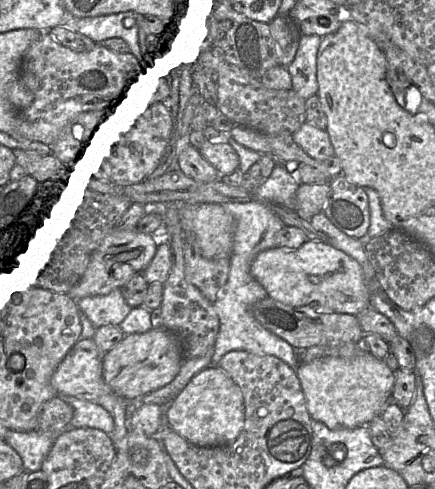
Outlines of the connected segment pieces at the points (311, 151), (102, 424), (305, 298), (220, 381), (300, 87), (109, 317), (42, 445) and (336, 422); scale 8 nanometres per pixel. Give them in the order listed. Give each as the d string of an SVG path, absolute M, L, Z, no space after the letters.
M306 121L292 133L292 137L305 153L318 161L324 161L334 155L334 149L326 130Z
M58 395L69 403L74 410L70 421L70 427L90 427L111 434L114 430L114 418L103 406L86 399L80 399L69 395Z
M306 240L297 249L275 246L264 250L253 260L251 274L269 297L293 308L311 306L322 312L358 316L369 307L369 292L362 267L329 242Z
M215 364L196 374L166 410L166 424L190 443L203 447L233 443L240 435L244 422L242 391L232 377Z
M301 34L294 59L285 67L291 76L291 89L304 100L318 90L316 59L320 42L319 35Z
M117 288L106 295L87 296L76 301L80 312L95 328L107 324L120 325L132 310L121 289Z
M9 429L4 440L19 454L23 471L40 470L61 431L15 431Z
M369 351L349 358L323 357L308 363L300 363L296 373L311 418L314 421L322 422L330 429L368 425L374 417L381 414L382 409L392 399L395 372L388 367L385 360L376 358Z

